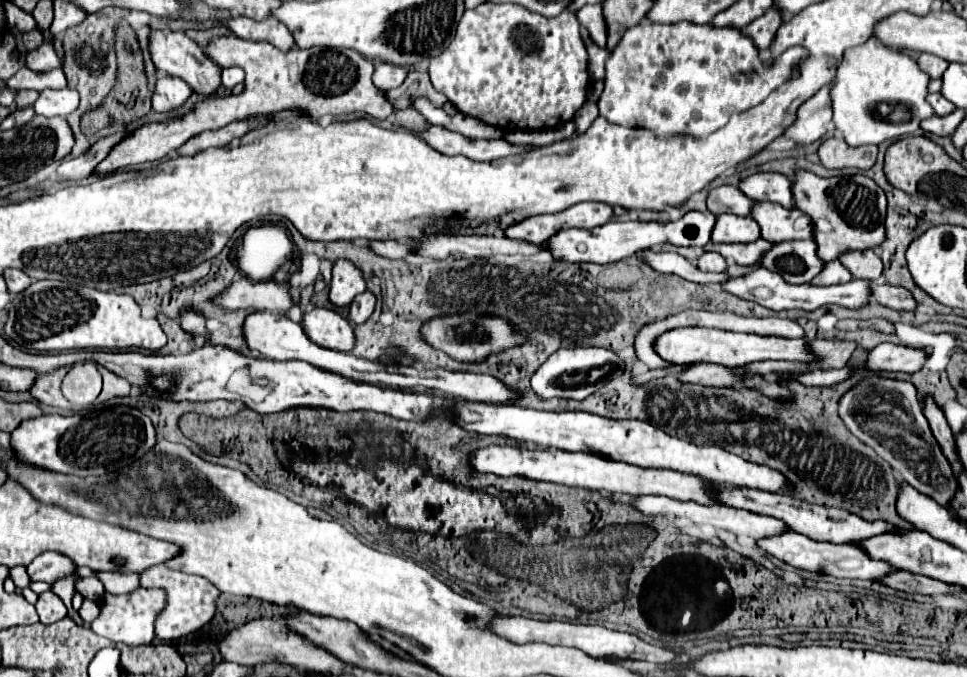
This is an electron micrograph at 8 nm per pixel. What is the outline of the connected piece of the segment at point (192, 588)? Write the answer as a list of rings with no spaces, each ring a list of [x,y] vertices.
[[[155,565],[155,567],[149,567],[147,571],[143,571],[141,585],[143,587],[161,587],[167,591],[167,605],[155,623],[157,639],[175,641],[175,639],[187,637],[189,633],[199,631],[207,621],[211,621],[211,617],[215,613],[215,601],[219,597],[219,591],[215,585],[211,585],[203,577],[179,573],[179,571],[167,569],[165,565]]]

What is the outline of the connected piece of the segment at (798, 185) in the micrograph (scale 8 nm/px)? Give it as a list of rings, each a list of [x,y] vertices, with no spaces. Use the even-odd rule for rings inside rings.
[[[799,171],[793,183],[795,207],[813,219],[817,255],[823,261],[835,261],[847,251],[879,247],[885,239],[887,199],[883,189],[865,175],[823,179],[809,171]]]

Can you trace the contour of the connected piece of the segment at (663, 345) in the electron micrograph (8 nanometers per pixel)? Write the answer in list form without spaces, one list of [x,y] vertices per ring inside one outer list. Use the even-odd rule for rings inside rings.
[[[681,327],[663,333],[655,341],[655,351],[671,361],[671,363],[699,363],[711,361],[727,367],[743,365],[749,361],[763,359],[789,359],[789,361],[813,361],[813,355],[807,351],[805,339],[783,339],[783,337],[761,337],[749,333],[733,333],[721,329],[705,329],[705,327]]]

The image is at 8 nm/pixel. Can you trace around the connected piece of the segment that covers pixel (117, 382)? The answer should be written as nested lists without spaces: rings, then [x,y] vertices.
[[[99,367],[99,373],[103,375],[103,391],[101,391],[101,399],[113,399],[113,397],[123,397],[123,395],[129,395],[131,391],[131,385],[117,377],[115,373],[107,371],[105,367]]]

